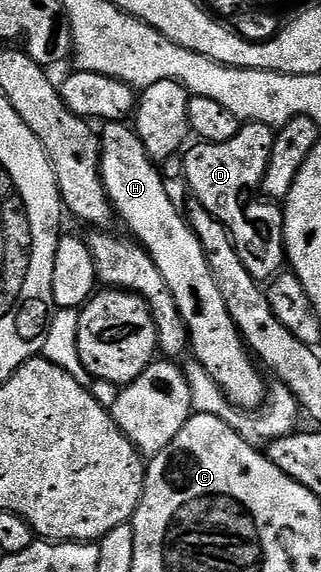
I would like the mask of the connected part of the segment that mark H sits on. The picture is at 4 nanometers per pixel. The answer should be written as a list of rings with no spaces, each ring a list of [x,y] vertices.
[[[110,123],[101,130],[102,163],[100,172],[106,194],[113,212],[122,216],[124,224],[130,228],[129,236],[145,249],[156,263],[156,271],[164,279],[167,291],[173,295],[176,311],[186,324],[188,345],[192,350],[193,360],[199,361],[208,375],[222,388],[224,395],[236,408],[245,411],[258,411],[267,403],[268,382],[262,378],[263,370],[256,364],[250,349],[242,336],[238,334],[236,323],[232,323],[232,315],[228,315],[228,306],[224,303],[224,295],[220,295],[220,287],[216,287],[216,275],[212,275],[212,267],[208,267],[208,259],[204,259],[204,247],[200,239],[192,231],[189,220],[178,210],[176,202],[170,198],[168,182],[159,173],[159,166],[148,155],[144,143],[138,138],[133,128],[126,123]]]

